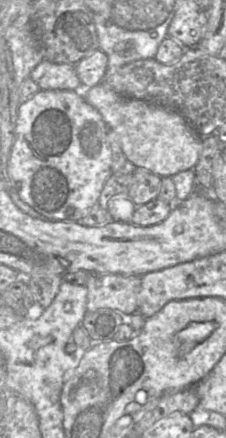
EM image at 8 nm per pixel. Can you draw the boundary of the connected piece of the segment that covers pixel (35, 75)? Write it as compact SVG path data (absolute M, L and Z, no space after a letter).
M46 59L41 61L30 73L29 77L41 90L75 90L82 89L75 65L53 63Z

